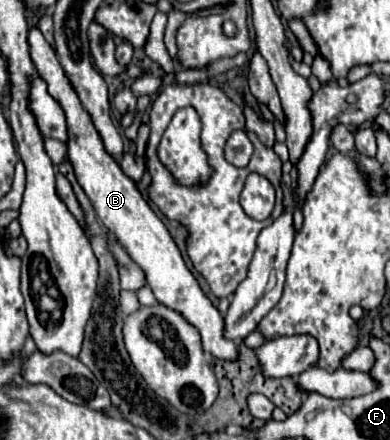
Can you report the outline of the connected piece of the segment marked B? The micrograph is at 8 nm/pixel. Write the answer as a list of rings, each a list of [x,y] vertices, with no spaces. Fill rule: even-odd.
[[[39,29],[29,31],[29,49],[31,49],[31,59],[37,67],[37,71],[47,81],[49,93],[61,103],[61,107],[67,115],[67,125],[69,125],[69,141],[67,141],[69,155],[67,157],[75,169],[75,177],[77,177],[79,185],[83,187],[83,191],[91,199],[101,223],[121,241],[121,245],[125,247],[129,257],[145,271],[147,283],[149,283],[153,295],[157,297],[157,301],[161,305],[181,313],[185,317],[185,321],[191,323],[199,331],[199,335],[203,339],[203,351],[207,351],[219,359],[237,357],[237,347],[233,345],[233,341],[223,337],[223,317],[219,315],[217,307],[205,297],[197,279],[185,267],[183,257],[181,257],[177,245],[173,243],[169,231],[165,229],[161,219],[151,211],[147,201],[141,197],[135,183],[121,171],[121,167],[113,161],[113,157],[109,157],[105,153],[105,147],[101,145],[101,137],[95,131],[89,113],[83,109],[61,63],[57,61],[55,51],[43,39]]]

